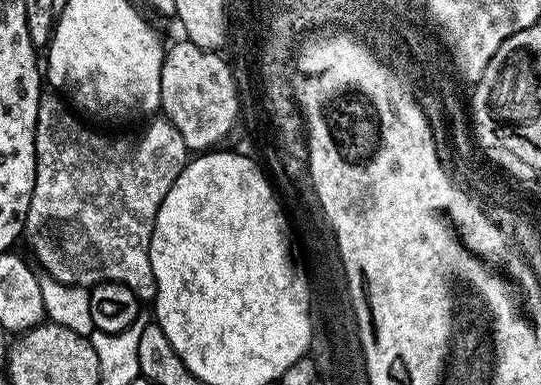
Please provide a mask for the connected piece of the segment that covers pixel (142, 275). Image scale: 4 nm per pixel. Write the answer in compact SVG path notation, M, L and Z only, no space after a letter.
M41 94L38 101L38 121L36 122L36 176L34 177L34 193L30 197L30 209L24 222L24 235L36 254L35 262L40 262L39 270L43 274L57 279L70 286L93 288L98 283L124 283L136 294L141 301L152 301L156 297L156 278L150 265L150 241L154 233L154 221L158 217L158 209L162 201L166 201L166 193L170 193L170 185L178 181L182 169L190 158L190 152L186 141L182 141L182 133L174 129L169 119L156 117L152 123L137 139L119 139L116 135L103 135L100 131L91 131L84 123L75 119L77 116L70 110L69 104L59 94Z

